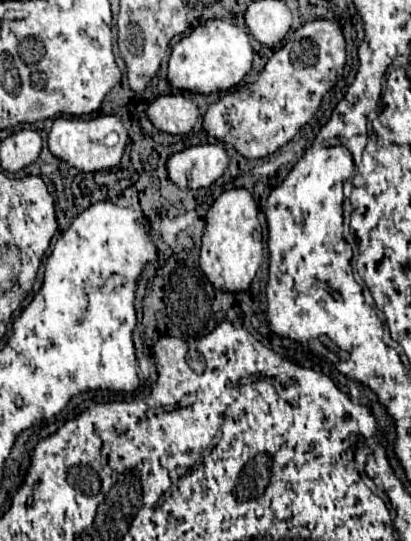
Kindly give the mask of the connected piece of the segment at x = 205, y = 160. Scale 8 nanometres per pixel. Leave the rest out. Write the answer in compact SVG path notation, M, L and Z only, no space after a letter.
M221 144L191 146L167 160L169 178L179 188L207 188L219 180L229 166L229 156Z

